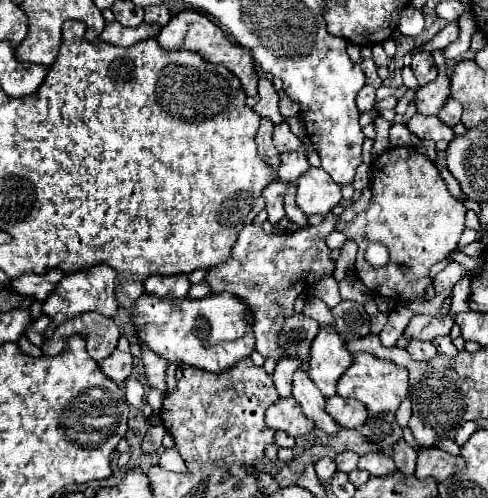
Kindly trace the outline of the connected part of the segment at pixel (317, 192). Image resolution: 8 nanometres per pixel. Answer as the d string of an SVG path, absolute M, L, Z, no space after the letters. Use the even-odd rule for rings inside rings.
M310 168L298 178L296 202L304 214L328 214L340 200L340 186L322 168Z

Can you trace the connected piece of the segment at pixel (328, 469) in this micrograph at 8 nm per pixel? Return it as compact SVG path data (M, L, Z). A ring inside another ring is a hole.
M322 458L322 460L318 460L318 462L314 464L314 468L316 468L318 478L320 478L322 482L326 482L326 480L332 478L332 474L336 472L336 462L334 462L332 458Z

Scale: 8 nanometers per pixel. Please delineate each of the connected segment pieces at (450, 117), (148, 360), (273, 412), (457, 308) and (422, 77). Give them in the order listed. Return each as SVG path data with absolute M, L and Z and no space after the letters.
M448 98L446 104L442 106L442 110L438 112L438 118L446 124L446 126L456 126L460 122L460 116L462 116L462 104L454 98Z
M142 346L142 362L146 368L146 380L150 388L158 388L160 392L166 392L166 366L168 362Z
M280 398L266 410L266 424L274 430L282 430L292 438L304 436L314 428L314 422L302 414L302 408L294 398Z
M468 276L462 277L452 289L451 314L456 316L458 313L469 311L468 306L468 287L470 280Z
M416 52L412 56L412 64L410 66L412 66L412 70L414 70L420 86L432 82L438 76L438 68L436 68L434 58L432 58L430 52Z

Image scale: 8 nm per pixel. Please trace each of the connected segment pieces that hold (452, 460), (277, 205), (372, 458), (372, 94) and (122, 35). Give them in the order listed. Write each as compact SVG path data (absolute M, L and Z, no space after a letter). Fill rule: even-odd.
M420 448L418 450L418 464L416 464L416 476L418 478L434 478L436 482L442 482L464 468L462 456L452 456L440 448Z
M270 182L262 196L266 200L266 212L268 212L268 222L276 226L284 218L284 194L286 194L286 184L284 182Z
M370 452L370 454L360 456L358 468L370 472L372 476L386 476L386 474L392 474L396 470L394 460L384 452Z
M364 86L356 96L356 104L358 104L360 112L372 110L372 106L376 104L376 90L372 86Z
M114 20L114 22L106 22L104 32L100 34L100 40L108 42L108 44L114 44L114 46L126 48L126 46L132 46L134 42L144 40L144 38L154 38L158 32L160 32L158 24L146 24L146 22L142 22L140 26L124 28L124 26L120 26Z

